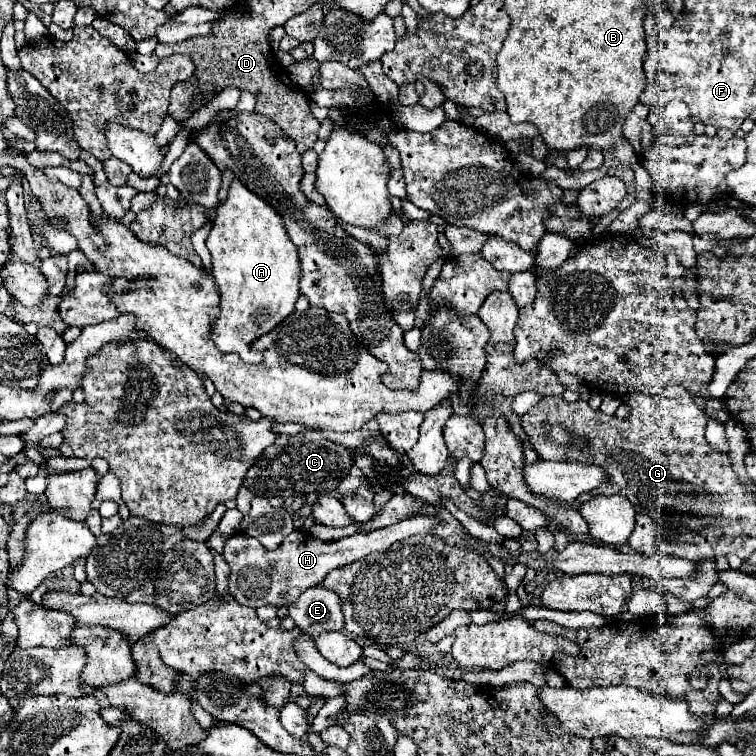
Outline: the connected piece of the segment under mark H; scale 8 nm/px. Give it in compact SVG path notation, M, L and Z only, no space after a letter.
M417 515L405 521L399 521L387 529L377 529L369 533L355 533L351 537L343 537L337 541L323 543L309 533L293 531L283 539L283 543L269 551L265 549L255 537L249 537L247 533L235 533L227 539L223 557L231 567L229 577L229 593L237 599L237 603L247 607L261 607L261 605L275 605L275 607L289 607L303 591L309 587L315 587L323 581L323 577L343 565L349 565L353 561L359 561L375 551L387 551L393 543L411 537L411 535L427 535L433 531L435 519L429 515Z

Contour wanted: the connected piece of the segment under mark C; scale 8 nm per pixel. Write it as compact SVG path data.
M305 431L299 435L279 435L277 441L259 455L259 459L249 467L243 487L253 491L259 497L281 497L295 499L299 495L309 495L311 491L331 493L339 483L349 475L349 469L355 465L353 455L347 447L333 443L321 433Z

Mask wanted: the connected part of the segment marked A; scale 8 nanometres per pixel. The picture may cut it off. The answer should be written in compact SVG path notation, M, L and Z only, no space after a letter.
M235 179L227 201L215 209L207 249L211 253L211 275L221 299L221 313L213 327L215 345L219 351L237 353L247 363L261 363L263 359L251 351L251 343L291 315L299 299L301 263L297 247L287 237L279 213Z

